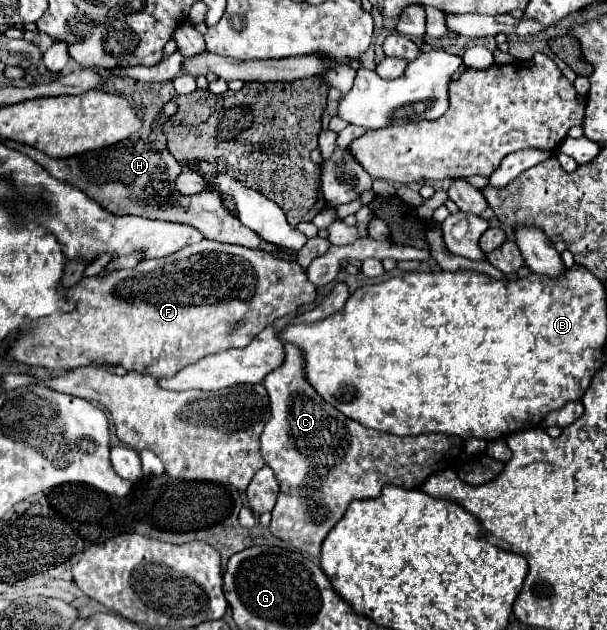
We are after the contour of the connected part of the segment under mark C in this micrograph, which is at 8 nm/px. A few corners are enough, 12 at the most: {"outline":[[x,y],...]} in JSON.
{"outline":[[303,350],[265,376],[269,530],[313,558],[351,500],[421,488],[463,452],[327,404]]}

